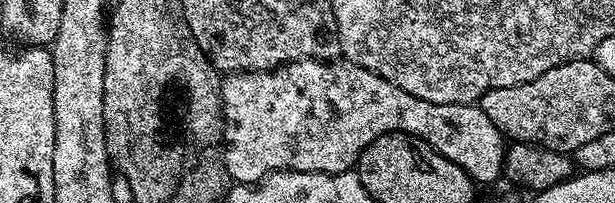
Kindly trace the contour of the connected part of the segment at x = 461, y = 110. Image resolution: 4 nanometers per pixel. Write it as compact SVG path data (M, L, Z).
M343 59L290 61L260 73L229 73L223 80L218 85L224 111L222 156L227 176L233 182L254 185L263 181L269 171L282 169L346 173L360 160L360 152L367 145L387 133L409 133L422 139L434 147L434 151L446 155L450 163L458 163L458 167L481 186L504 177L506 138L486 119L479 104L430 103L410 95L410 91L402 91L402 87L394 87L394 83L382 79L382 75Z

